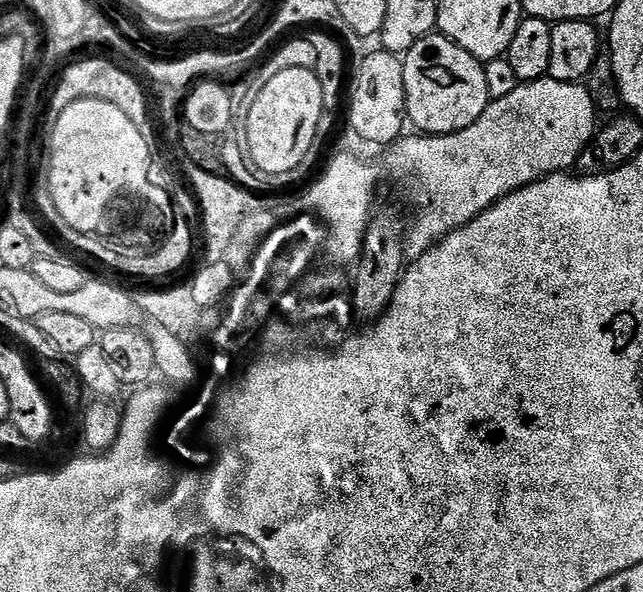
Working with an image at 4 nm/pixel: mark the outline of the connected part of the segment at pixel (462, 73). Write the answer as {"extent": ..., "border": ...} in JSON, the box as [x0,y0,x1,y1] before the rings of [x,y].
{"extent":[403,34,490,136],"border":[[[443,34],[423,36],[409,52],[403,53],[406,82],[407,119],[417,133],[445,136],[466,130],[487,110],[490,97],[486,90],[484,64],[462,46]]]}

